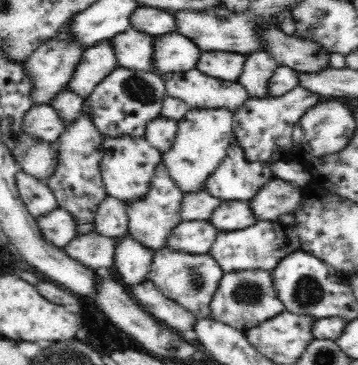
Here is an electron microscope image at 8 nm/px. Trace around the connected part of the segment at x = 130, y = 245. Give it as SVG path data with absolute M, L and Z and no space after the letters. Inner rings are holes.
M130 234L121 237L114 254L114 264L120 272L121 282L129 288L147 280L155 252L136 243Z

